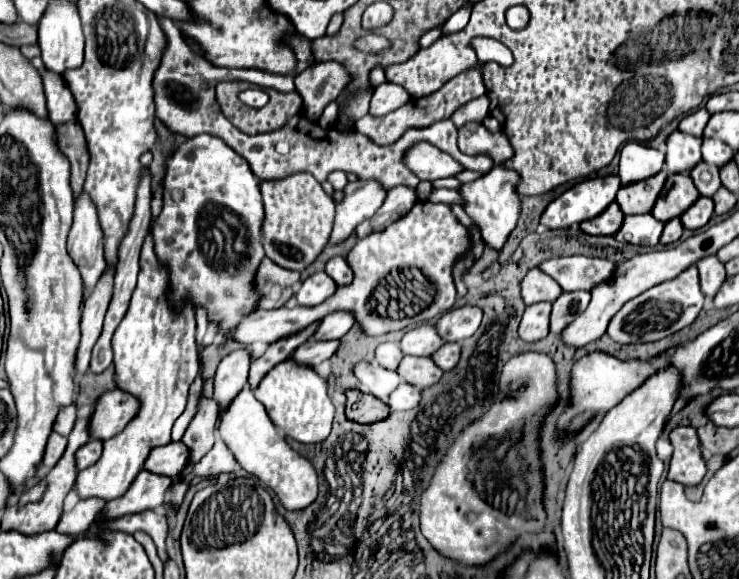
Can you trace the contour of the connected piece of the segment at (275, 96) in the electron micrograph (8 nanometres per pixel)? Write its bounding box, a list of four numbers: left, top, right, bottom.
[216,80,302,134]

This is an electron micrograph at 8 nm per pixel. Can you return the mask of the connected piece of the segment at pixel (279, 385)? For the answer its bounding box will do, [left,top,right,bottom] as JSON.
[254,360,334,444]

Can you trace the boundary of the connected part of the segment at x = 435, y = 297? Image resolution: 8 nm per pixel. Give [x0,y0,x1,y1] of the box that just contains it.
[234,202,472,362]

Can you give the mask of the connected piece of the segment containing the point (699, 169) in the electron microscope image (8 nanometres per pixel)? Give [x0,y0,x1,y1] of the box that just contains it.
[690,162,722,196]

